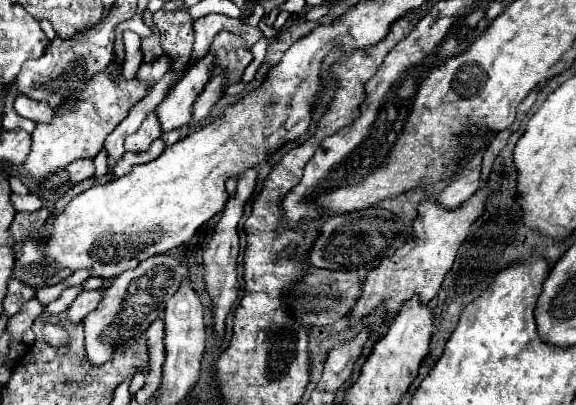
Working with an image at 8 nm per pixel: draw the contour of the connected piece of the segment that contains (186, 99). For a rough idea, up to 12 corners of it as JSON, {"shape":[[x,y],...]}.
{"shape":[[206,55],[156,109],[162,131],[188,125],[192,101],[208,83]]}

